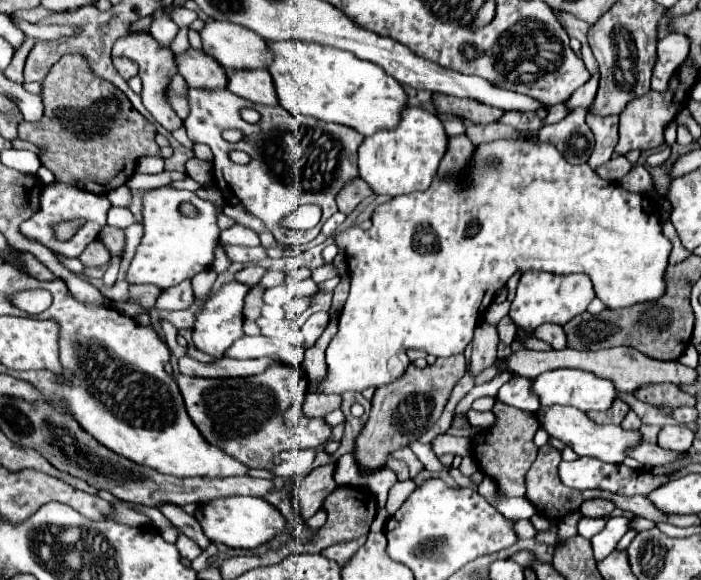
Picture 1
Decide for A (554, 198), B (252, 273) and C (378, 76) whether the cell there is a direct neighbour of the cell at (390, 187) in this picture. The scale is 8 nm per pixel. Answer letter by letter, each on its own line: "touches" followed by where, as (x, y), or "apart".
A: touches (417, 190)
B: apart
C: touches (388, 128)

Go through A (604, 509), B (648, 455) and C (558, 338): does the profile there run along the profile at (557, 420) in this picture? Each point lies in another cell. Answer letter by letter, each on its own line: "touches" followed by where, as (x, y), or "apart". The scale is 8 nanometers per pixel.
A: apart
B: touches (631, 447)
C: apart

